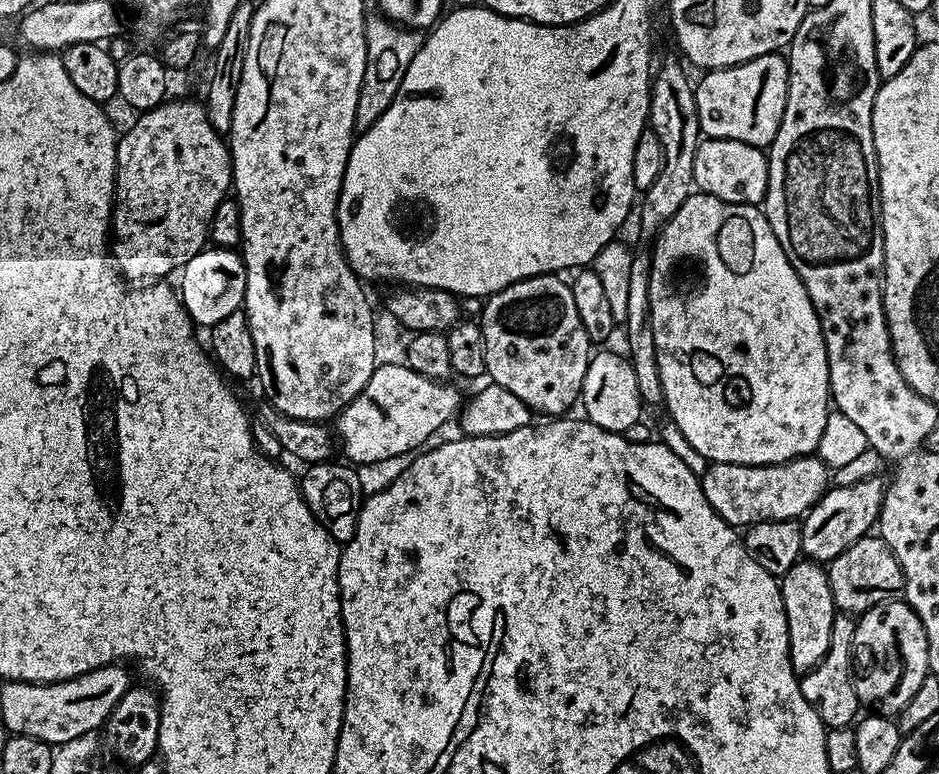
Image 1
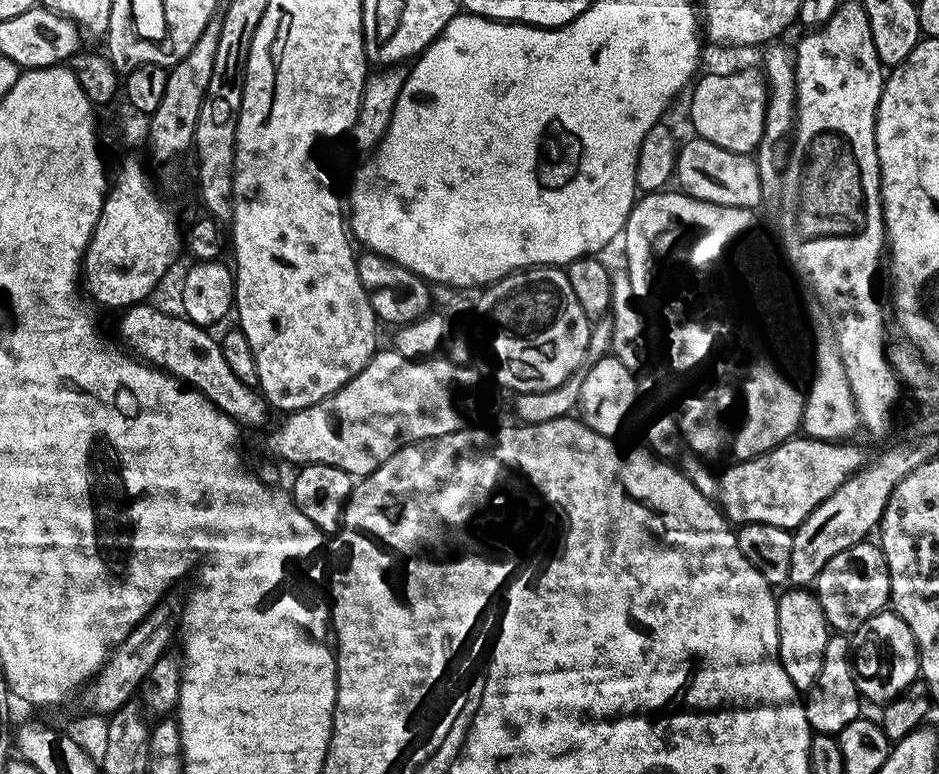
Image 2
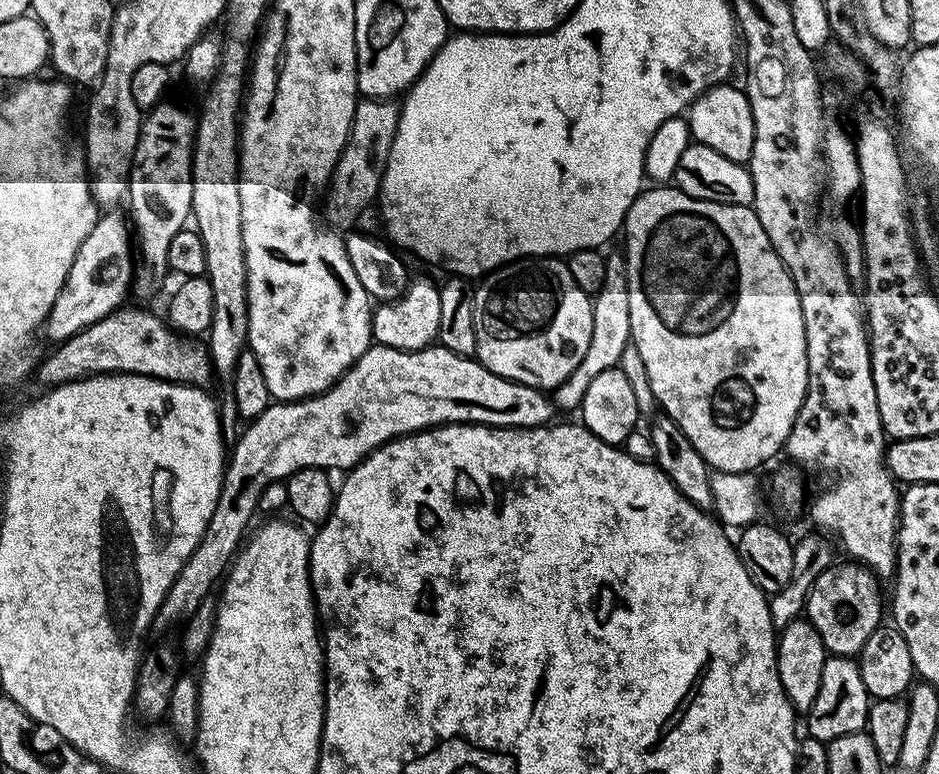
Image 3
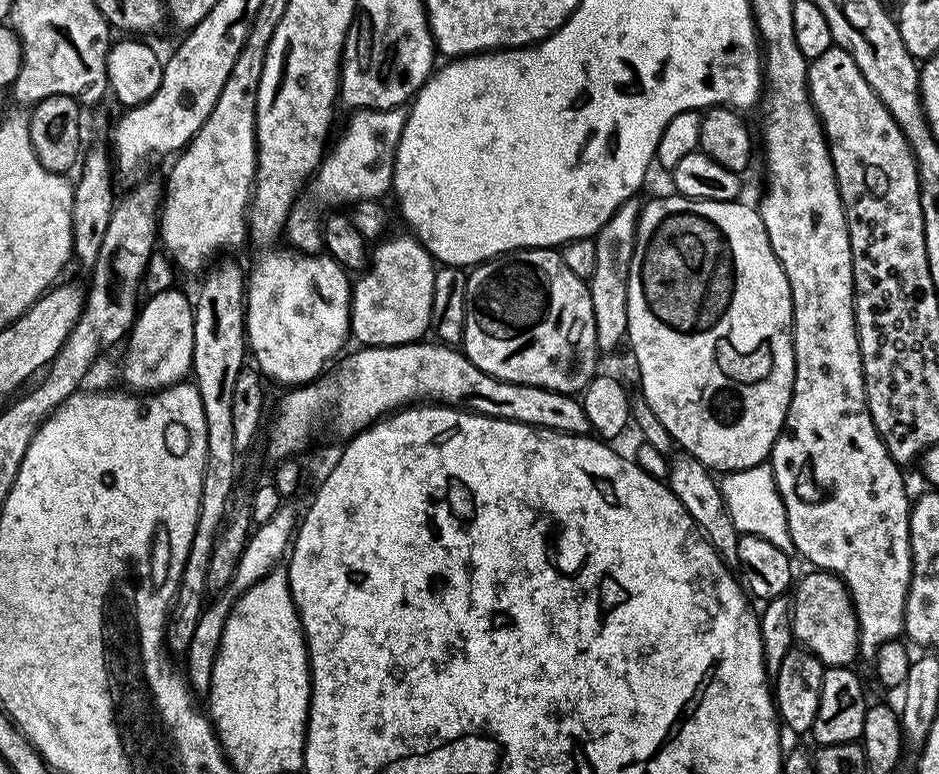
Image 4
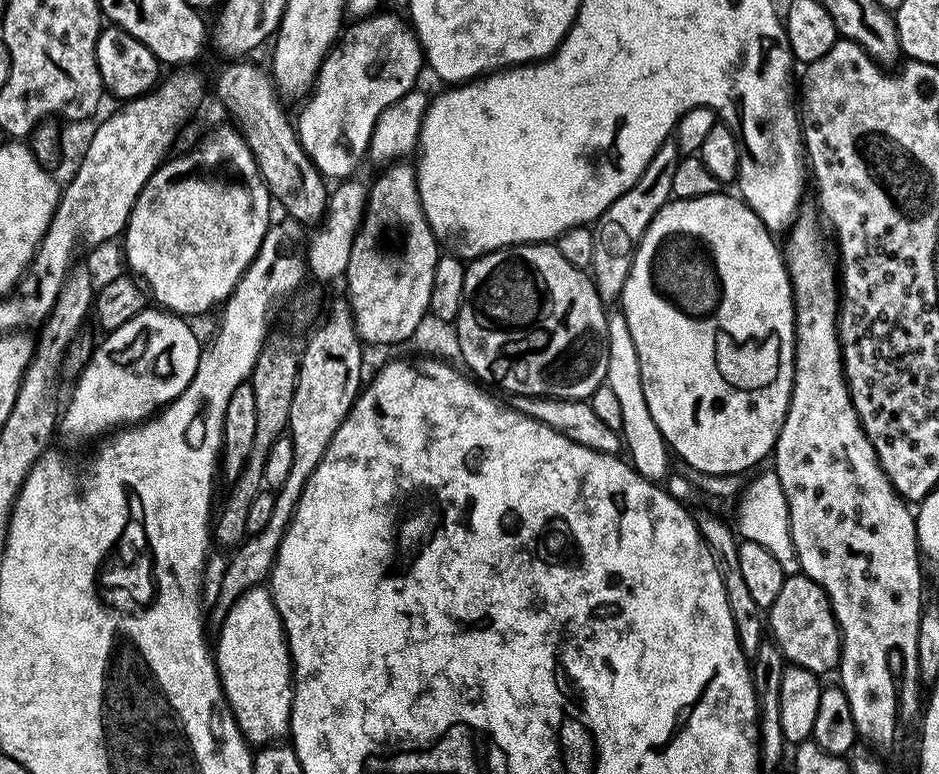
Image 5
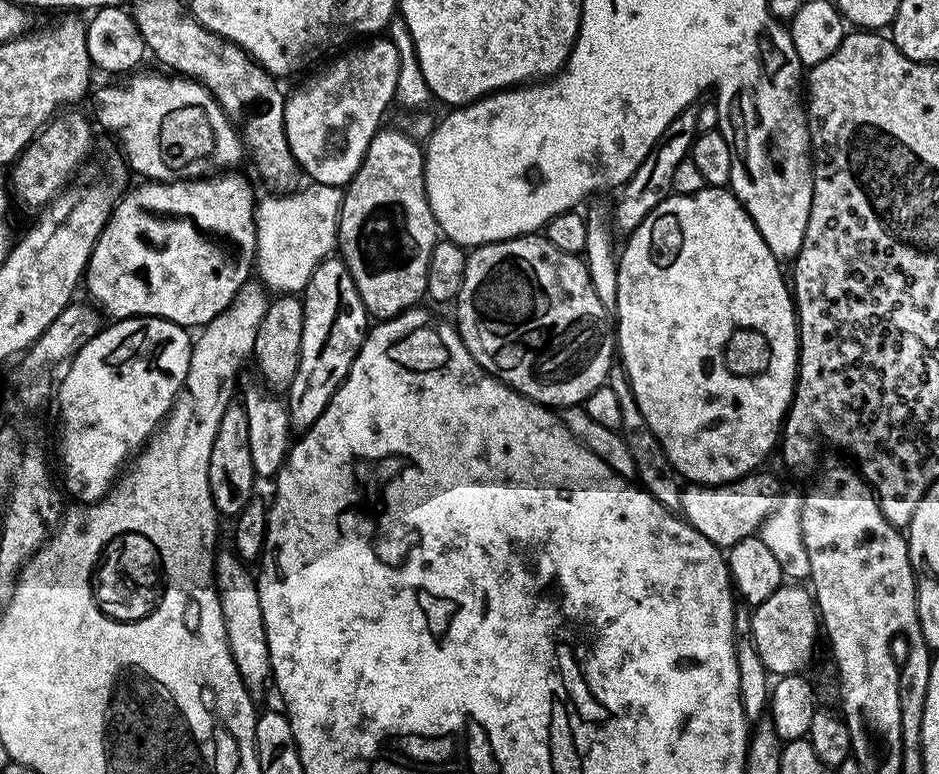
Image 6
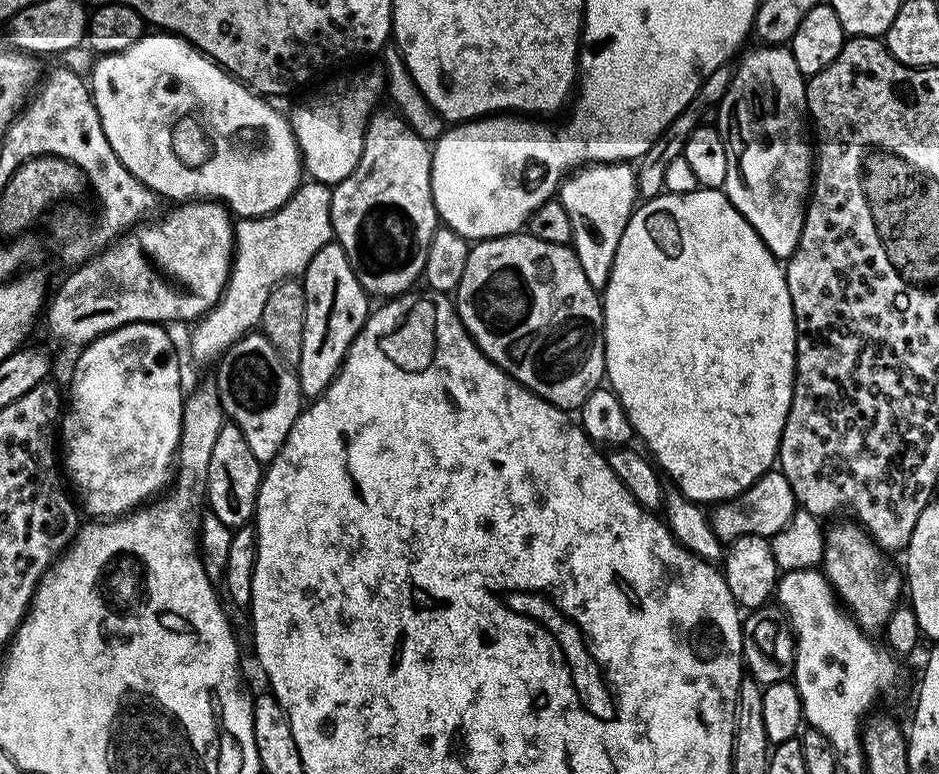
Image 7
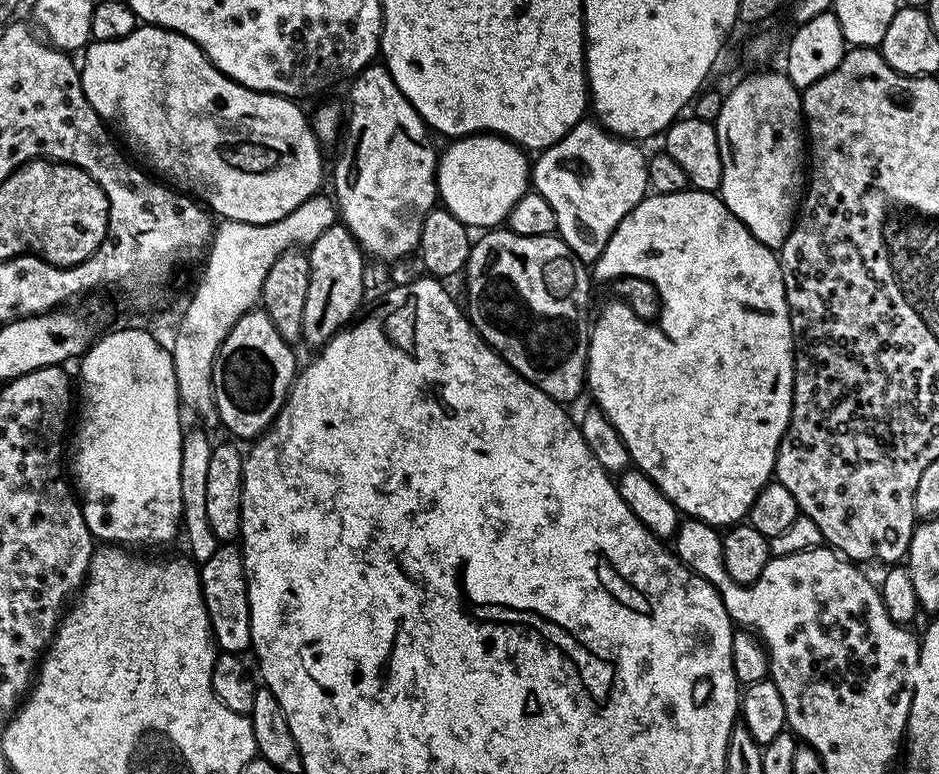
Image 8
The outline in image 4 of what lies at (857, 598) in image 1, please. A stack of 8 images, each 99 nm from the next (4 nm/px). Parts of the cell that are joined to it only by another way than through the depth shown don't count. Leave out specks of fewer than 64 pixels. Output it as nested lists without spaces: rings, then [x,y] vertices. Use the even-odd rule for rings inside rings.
[[[808,570],[808,573],[804,577],[797,579],[794,584],[794,593],[790,600],[790,607],[792,610],[792,634],[797,645],[803,646],[808,649],[809,652],[813,652],[821,662],[824,663],[828,668],[847,668],[855,665],[855,660],[858,660],[858,653],[860,650],[860,627],[856,621],[856,611],[852,609],[852,600],[848,597],[848,588],[845,586],[840,579],[837,578],[832,572],[821,572],[819,570]]]

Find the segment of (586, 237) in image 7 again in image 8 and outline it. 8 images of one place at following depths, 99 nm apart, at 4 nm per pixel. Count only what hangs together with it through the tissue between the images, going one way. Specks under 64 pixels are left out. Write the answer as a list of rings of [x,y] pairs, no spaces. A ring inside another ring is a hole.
[[[585,118],[575,125],[559,140],[558,143],[552,144],[551,147],[543,149],[537,156],[538,160],[534,160],[530,168],[530,184],[533,191],[542,194],[546,202],[550,203],[550,206],[554,209],[557,235],[560,239],[564,240],[568,246],[571,248],[571,252],[575,254],[581,263],[590,266],[593,265],[597,258],[602,254],[602,250],[605,249],[606,242],[612,237],[614,230],[621,224],[622,218],[626,216],[634,208],[634,206],[640,204],[649,191],[648,186],[648,162],[647,155],[643,153],[641,145],[634,143],[623,137],[616,137],[606,128],[602,127],[597,121]]]

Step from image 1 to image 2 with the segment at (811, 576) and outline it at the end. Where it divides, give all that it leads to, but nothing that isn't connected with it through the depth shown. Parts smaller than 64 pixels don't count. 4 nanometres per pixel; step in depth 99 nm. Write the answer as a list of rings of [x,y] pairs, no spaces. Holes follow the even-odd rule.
[[[792,586],[784,591],[779,593],[776,602],[779,662],[782,670],[786,670],[790,682],[794,682],[797,692],[807,694],[818,682],[818,674],[822,674],[830,629],[815,591],[804,586]]]

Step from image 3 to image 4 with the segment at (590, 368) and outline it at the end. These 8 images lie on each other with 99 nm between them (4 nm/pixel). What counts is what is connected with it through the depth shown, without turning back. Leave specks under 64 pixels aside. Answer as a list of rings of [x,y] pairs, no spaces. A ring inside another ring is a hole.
[[[633,198],[618,206],[618,210],[602,226],[602,230],[596,233],[596,249],[598,255],[594,265],[594,274],[592,279],[587,281],[588,293],[590,294],[590,306],[594,306],[594,330],[596,331],[596,347],[601,353],[612,352],[621,343],[625,343],[628,334],[628,279],[630,278],[630,262],[634,258],[636,249],[636,231],[640,225],[641,201]]]

